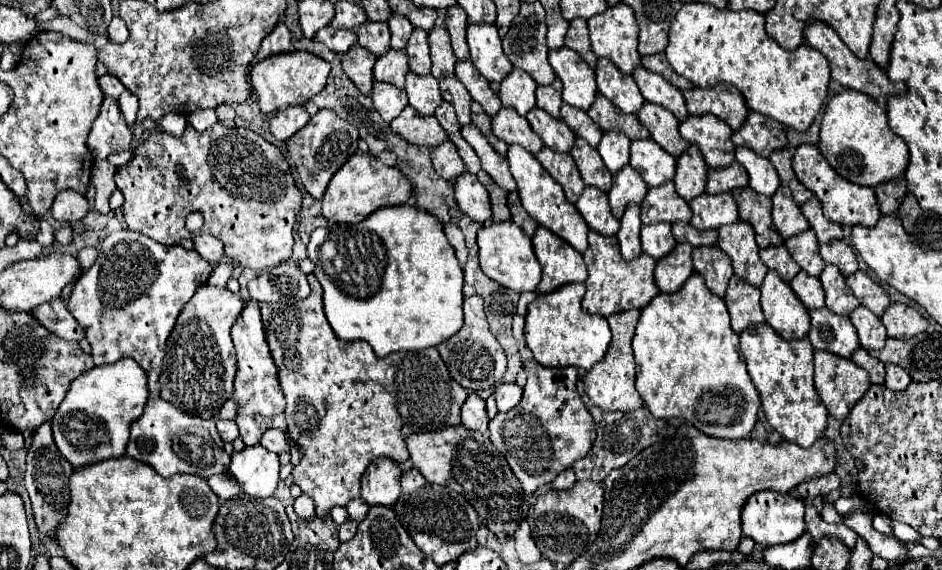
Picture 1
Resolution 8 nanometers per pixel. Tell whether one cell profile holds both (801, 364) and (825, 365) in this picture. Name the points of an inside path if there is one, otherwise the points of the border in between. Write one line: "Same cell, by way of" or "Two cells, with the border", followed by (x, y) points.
Two cells, with the border (815, 350), (813, 355), (815, 366), (814, 384), (818, 396), (828, 409), (829, 415)

